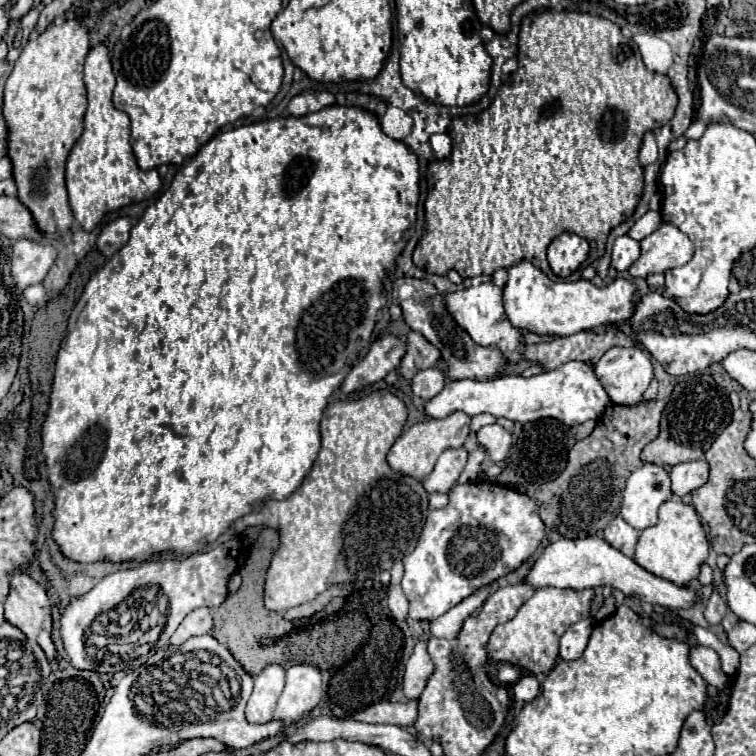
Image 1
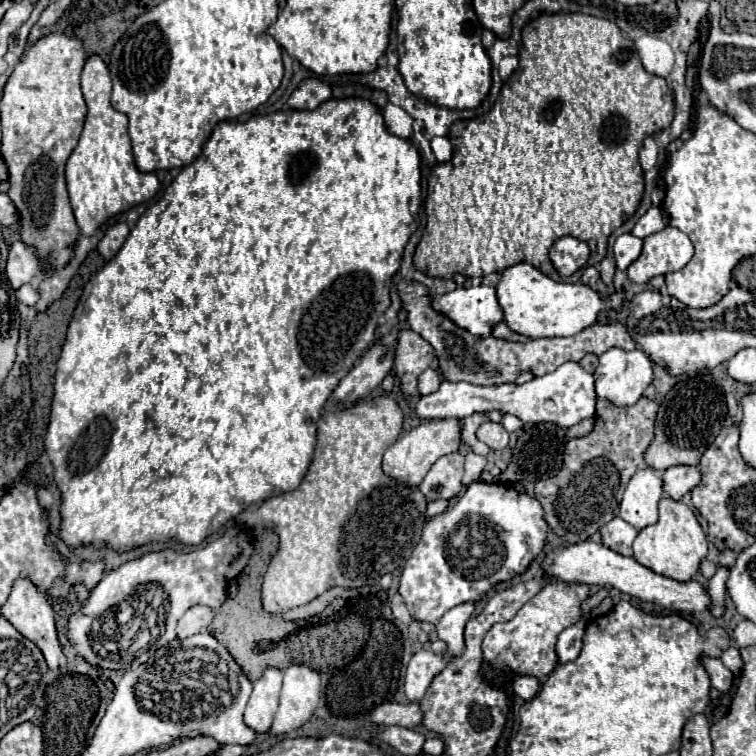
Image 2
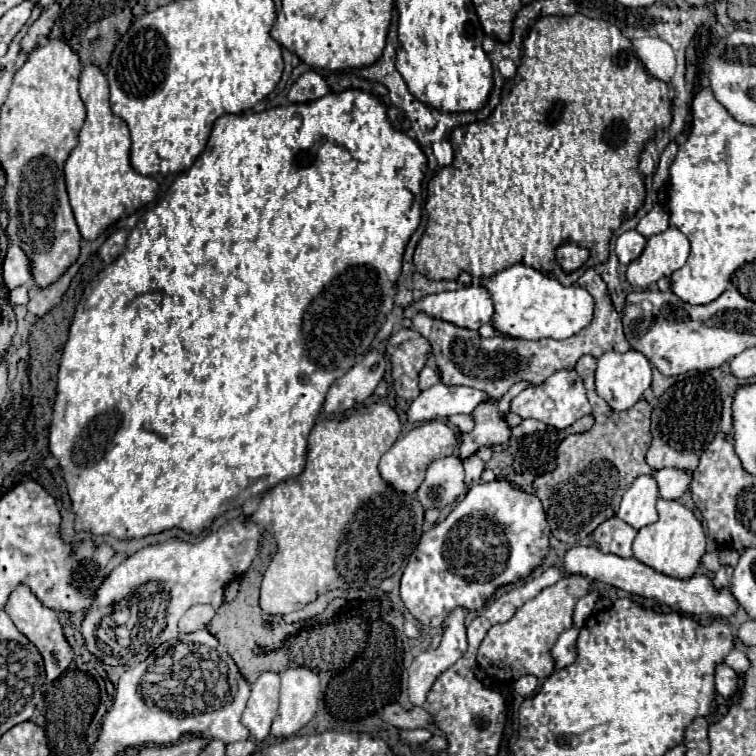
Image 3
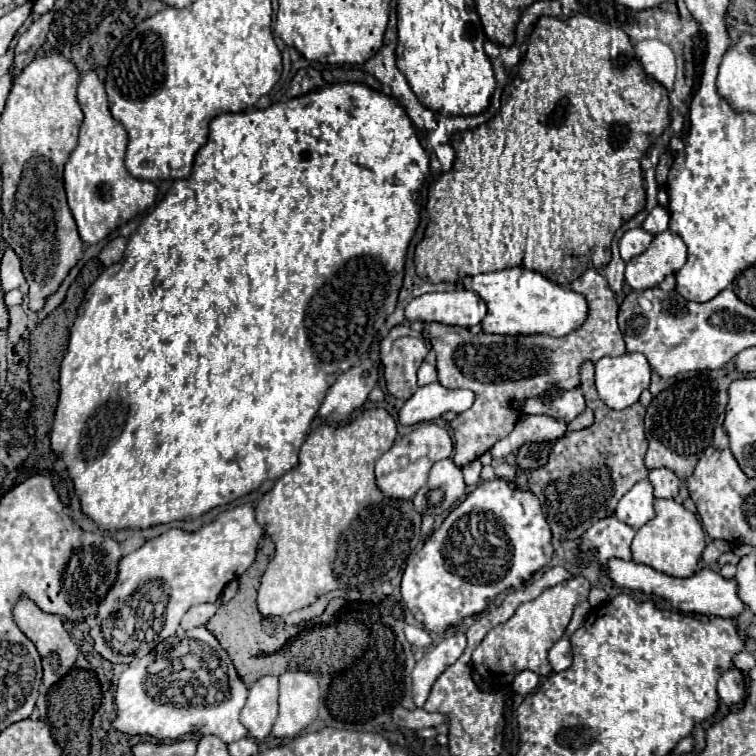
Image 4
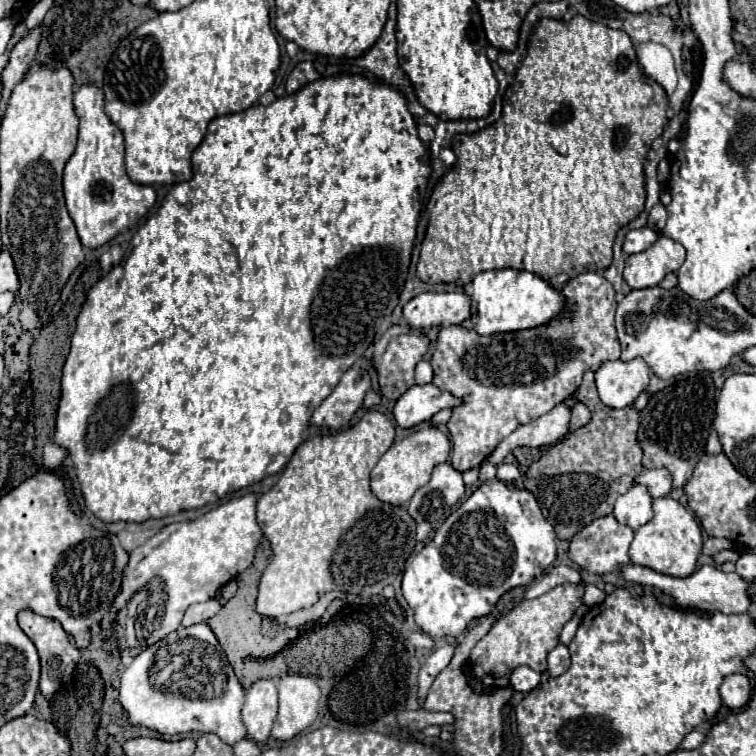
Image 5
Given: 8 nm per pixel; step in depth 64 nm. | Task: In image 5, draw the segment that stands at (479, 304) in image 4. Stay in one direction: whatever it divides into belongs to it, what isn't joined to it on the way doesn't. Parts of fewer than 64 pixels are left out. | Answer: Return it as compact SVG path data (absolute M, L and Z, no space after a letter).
M422 292L404 304L402 316L410 328L444 328L460 324L470 318L470 296L466 292Z

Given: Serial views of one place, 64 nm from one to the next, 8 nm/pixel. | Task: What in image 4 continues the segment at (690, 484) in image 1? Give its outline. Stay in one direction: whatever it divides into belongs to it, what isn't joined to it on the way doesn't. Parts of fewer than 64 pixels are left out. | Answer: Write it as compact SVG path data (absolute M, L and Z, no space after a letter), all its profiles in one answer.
M668 468L650 470L648 482L654 486L656 498L674 498L680 490L680 484L682 484L674 472L668 472Z

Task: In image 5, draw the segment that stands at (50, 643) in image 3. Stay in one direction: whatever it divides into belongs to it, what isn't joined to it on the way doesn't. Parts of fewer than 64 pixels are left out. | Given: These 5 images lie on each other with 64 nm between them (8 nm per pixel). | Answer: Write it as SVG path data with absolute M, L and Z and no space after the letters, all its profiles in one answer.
M22 610L18 614L18 624L26 632L26 636L34 642L34 646L38 648L38 654L40 654L40 664L42 664L40 692L42 692L44 698L52 698L66 682L72 682L76 662L80 658L80 650L70 644L70 640L66 636L66 632L62 630L62 626L52 618L44 618L44 616L38 616L30 610Z

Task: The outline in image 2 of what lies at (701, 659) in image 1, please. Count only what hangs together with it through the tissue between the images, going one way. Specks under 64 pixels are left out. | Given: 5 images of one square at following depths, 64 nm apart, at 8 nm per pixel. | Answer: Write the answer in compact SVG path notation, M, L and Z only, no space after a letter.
M704 658L702 664L704 664L704 668L706 668L708 674L710 674L712 686L714 686L718 692L726 694L726 692L732 688L732 684L734 684L734 674L720 662L720 658Z

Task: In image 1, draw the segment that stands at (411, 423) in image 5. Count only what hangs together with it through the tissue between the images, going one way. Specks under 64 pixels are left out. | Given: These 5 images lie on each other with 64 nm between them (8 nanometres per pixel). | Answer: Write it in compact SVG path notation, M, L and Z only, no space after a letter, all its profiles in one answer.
M566 362L552 372L544 372L532 378L500 376L488 382L478 380L446 382L442 392L424 404L424 412L430 418L446 418L454 412L464 412L468 416L488 412L494 414L496 418L504 416L522 424L542 418L554 418L564 422L566 426L576 426L586 420L600 418L600 412L604 412L608 404L610 404L608 394L600 388L594 370L586 362Z

